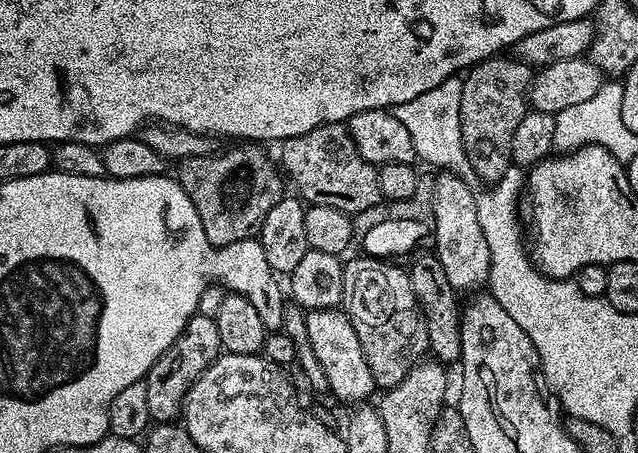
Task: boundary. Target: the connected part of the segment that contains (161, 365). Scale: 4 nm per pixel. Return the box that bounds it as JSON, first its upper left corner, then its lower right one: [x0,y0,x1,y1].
[146,313,224,423]

